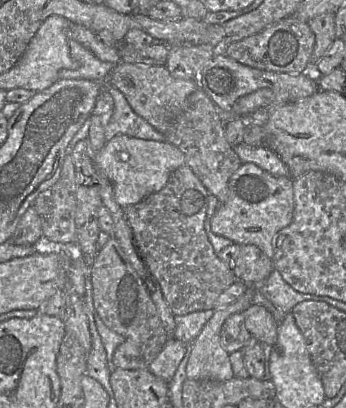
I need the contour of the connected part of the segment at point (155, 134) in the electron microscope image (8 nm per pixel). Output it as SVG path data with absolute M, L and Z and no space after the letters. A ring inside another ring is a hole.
M112 84L108 86L108 89L114 100L114 110L105 127L105 141L119 134L144 140L167 141L164 134L157 131L146 120L134 112L121 91Z

